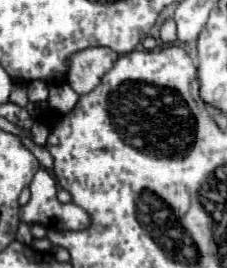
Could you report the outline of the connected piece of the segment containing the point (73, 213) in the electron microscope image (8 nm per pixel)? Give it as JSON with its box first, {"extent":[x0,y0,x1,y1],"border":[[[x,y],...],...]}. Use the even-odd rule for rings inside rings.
{"extent":[20,168,90,230],"border":[[[40,168],[30,184],[30,202],[20,208],[20,220],[26,224],[42,224],[48,230],[84,230],[90,224],[88,214],[76,204],[60,204],[56,200],[54,176]]]}

